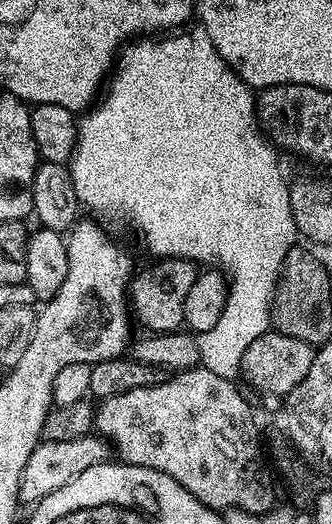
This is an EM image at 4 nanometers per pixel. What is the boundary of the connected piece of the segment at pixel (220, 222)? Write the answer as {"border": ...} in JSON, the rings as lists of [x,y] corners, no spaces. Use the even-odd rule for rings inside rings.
{"border":[[[201,27],[194,28],[175,31],[170,35],[156,37],[147,35],[123,46],[122,56],[118,58],[109,77],[111,90],[107,94],[105,94],[106,92],[102,94],[103,102],[101,102],[101,97],[98,104],[88,108],[78,118],[79,134],[75,140],[75,153],[71,157],[69,168],[73,179],[73,191],[77,191],[80,206],[86,212],[88,209],[92,213],[88,214],[96,222],[125,221],[135,229],[143,229],[143,241],[147,244],[148,251],[152,253],[152,258],[181,257],[185,261],[196,262],[203,267],[218,267],[222,270],[226,280],[230,282],[227,287],[227,302],[217,319],[217,327],[209,327],[209,331],[205,331],[198,338],[199,356],[202,368],[213,371],[213,375],[221,375],[221,379],[235,381],[240,376],[239,368],[241,359],[245,357],[245,351],[249,351],[251,344],[256,339],[261,339],[261,335],[272,328],[271,302],[275,299],[275,286],[279,284],[279,275],[283,271],[285,255],[296,244],[297,230],[291,210],[289,181],[283,178],[283,169],[279,166],[278,155],[280,156],[280,154],[277,152],[276,146],[272,144],[259,124],[256,94],[250,85],[245,84],[229,68],[225,59],[221,59],[221,55],[217,55],[217,47],[213,47],[207,32]]]}

